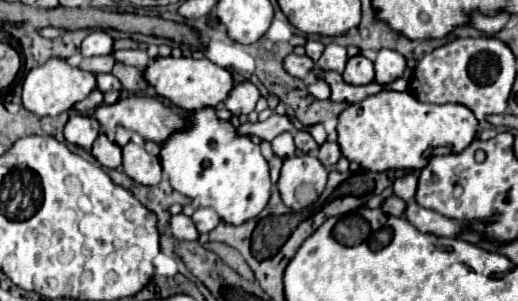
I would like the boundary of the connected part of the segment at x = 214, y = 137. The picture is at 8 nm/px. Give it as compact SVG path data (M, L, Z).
M202 108L202 110L196 110L186 116L186 128L172 132L170 138L166 142L162 142L160 164L176 192L192 198L198 206L214 208L226 224L238 226L238 224L244 224L244 222L256 218L264 210L264 206L268 204L270 194L272 194L268 162L264 160L260 146L256 142L252 142L248 136L238 134L238 130L234 128L234 124L230 120L220 120L216 116L214 108Z

